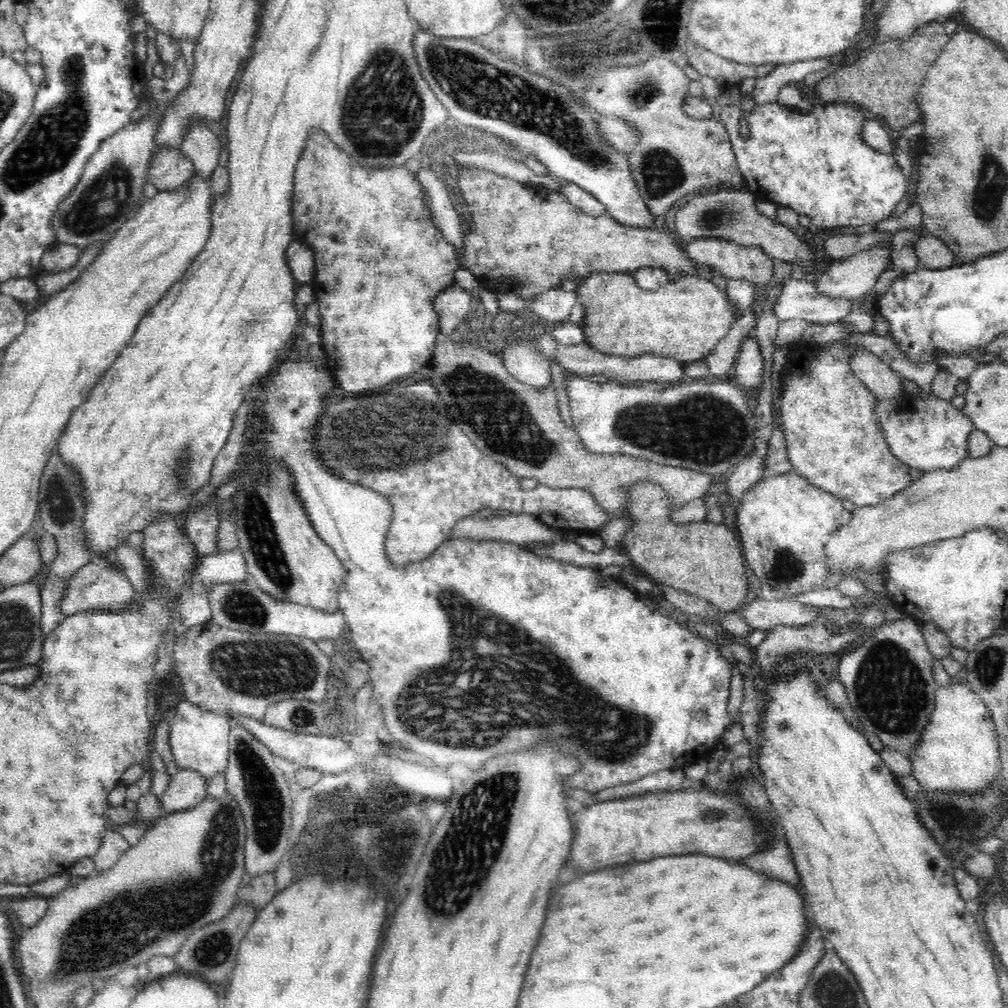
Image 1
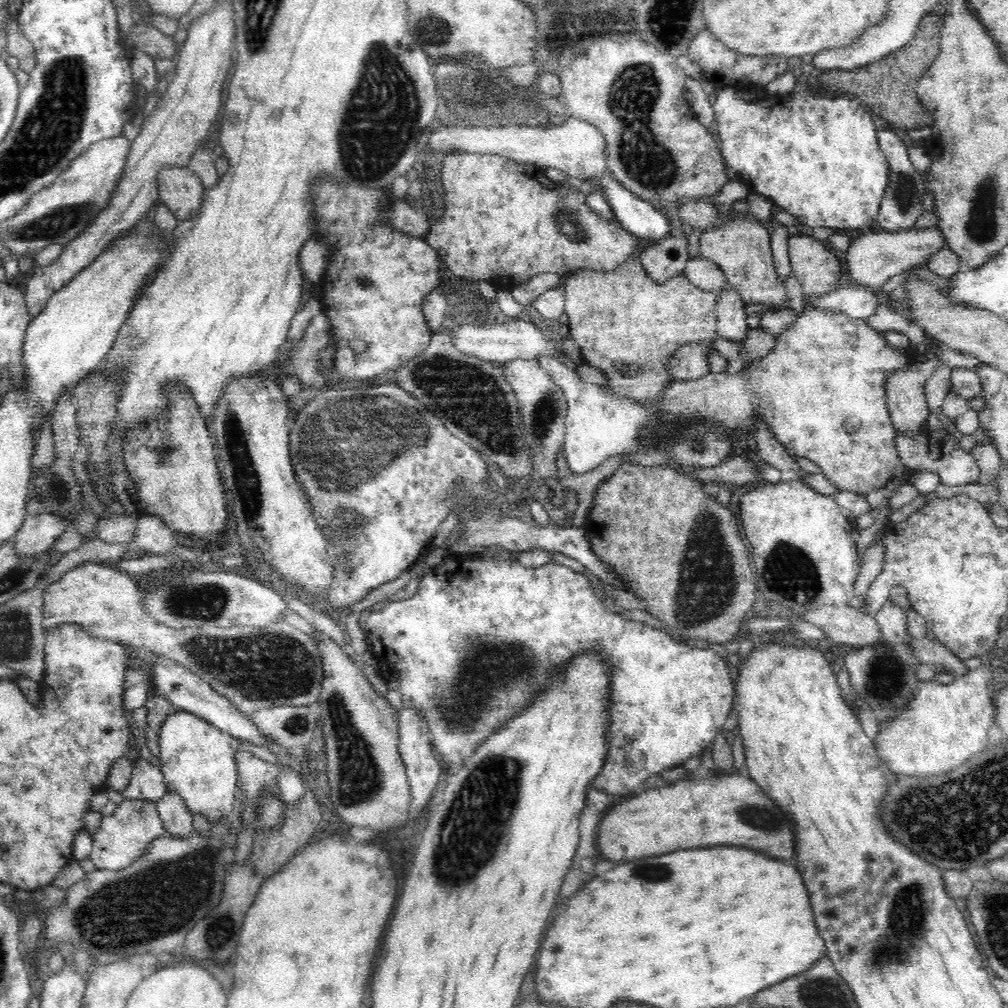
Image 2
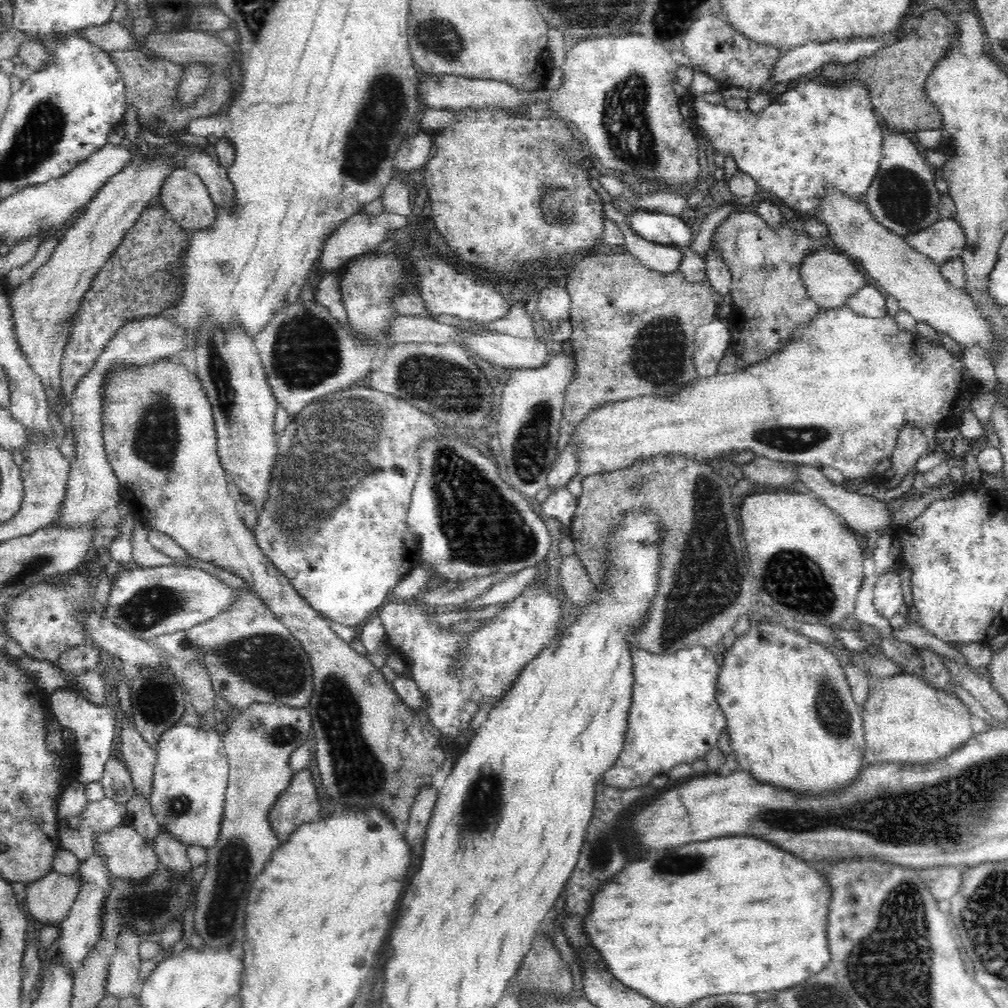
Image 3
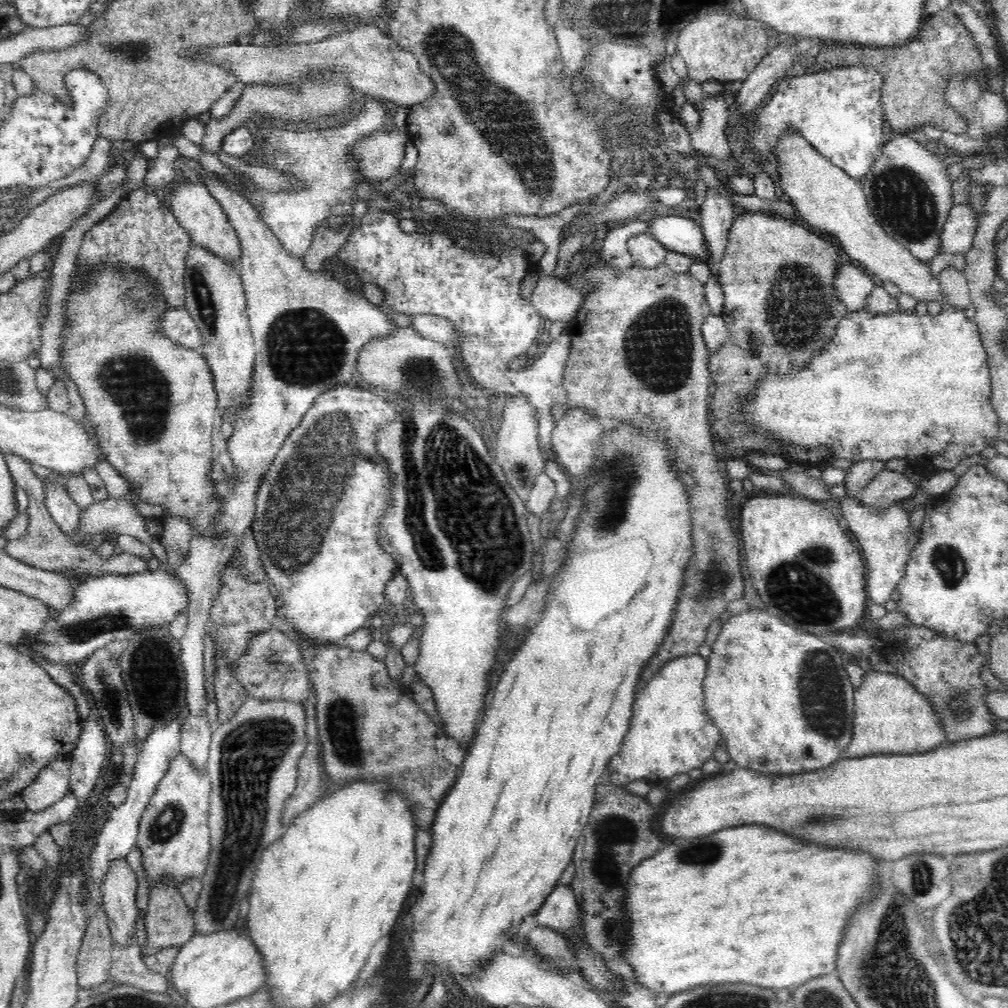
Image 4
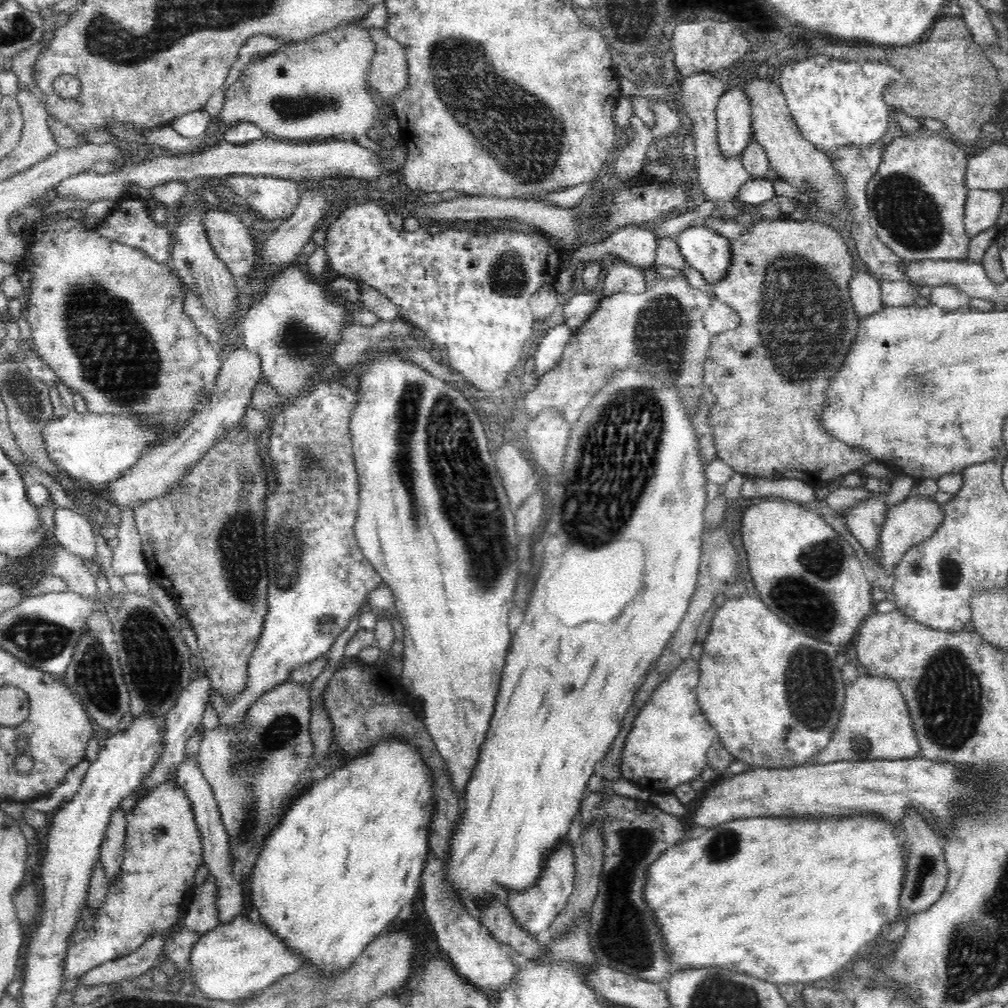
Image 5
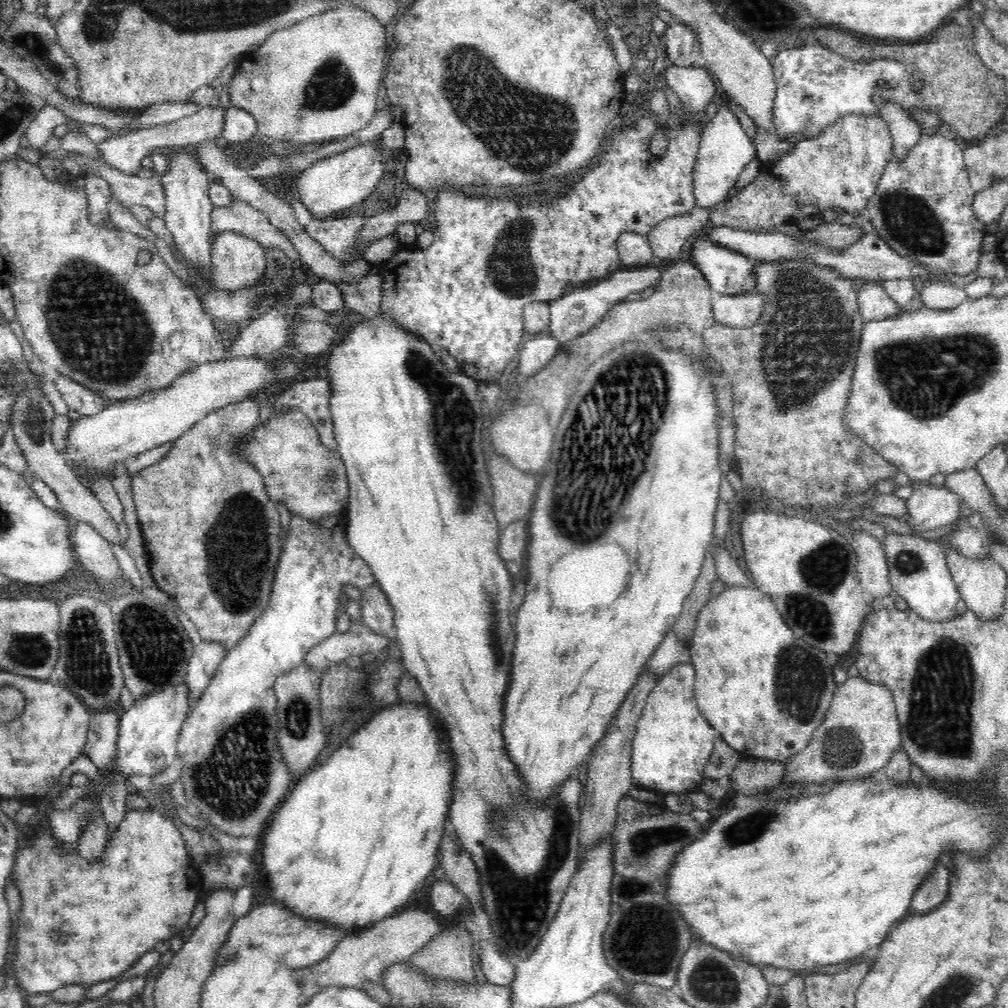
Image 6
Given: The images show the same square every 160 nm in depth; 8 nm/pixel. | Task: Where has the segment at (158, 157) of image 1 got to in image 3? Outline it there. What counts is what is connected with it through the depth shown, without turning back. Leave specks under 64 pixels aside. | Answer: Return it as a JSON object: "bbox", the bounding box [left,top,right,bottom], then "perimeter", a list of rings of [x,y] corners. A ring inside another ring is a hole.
{"bbox":[161,168,216,229],"perimeter":[[[180,168],[161,188],[162,208],[184,229],[204,229],[216,221],[216,203],[196,173]]]}

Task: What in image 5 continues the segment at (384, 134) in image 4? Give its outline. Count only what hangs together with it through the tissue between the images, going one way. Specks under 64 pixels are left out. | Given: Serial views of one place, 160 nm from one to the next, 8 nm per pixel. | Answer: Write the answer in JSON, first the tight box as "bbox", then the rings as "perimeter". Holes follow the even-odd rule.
{"bbox":[56,138,383,206],"perimeter":[[[222,138],[217,145],[200,153],[181,154],[181,157],[164,153],[155,160],[145,159],[136,165],[127,165],[116,170],[100,174],[94,170],[74,175],[56,186],[58,198],[72,198],[88,206],[99,200],[117,202],[126,196],[129,187],[153,187],[178,179],[189,181],[202,177],[224,177],[225,174],[252,174],[252,176],[268,176],[286,180],[301,181],[304,179],[320,179],[322,177],[342,177],[374,180],[380,176],[383,168],[376,152],[364,148],[356,139],[334,140],[327,143],[285,143],[277,139],[256,139],[242,146],[232,145]]]}

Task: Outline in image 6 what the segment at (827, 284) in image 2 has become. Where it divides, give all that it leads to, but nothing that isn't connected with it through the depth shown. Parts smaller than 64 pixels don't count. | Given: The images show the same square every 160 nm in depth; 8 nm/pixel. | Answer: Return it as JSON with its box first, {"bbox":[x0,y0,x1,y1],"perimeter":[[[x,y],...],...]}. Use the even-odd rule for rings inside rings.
{"bbox":[858,281,902,321],"perimeter":[[[867,281],[858,290],[859,313],[865,321],[883,321],[898,316],[902,309],[885,292],[881,282]]]}

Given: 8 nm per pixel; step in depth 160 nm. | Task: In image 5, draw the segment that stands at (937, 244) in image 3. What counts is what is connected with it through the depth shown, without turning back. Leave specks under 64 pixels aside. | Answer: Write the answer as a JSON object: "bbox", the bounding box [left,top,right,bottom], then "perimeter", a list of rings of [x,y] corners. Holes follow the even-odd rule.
{"bbox":[964,190,1002,238],"perimeter":[[[969,190],[964,206],[964,229],[971,238],[997,224],[1002,210],[999,192],[994,190]]]}

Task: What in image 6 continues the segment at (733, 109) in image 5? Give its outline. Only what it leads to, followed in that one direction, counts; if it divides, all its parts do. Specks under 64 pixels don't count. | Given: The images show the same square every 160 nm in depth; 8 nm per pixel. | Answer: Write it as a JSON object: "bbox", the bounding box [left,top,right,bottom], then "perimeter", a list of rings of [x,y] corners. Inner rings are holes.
{"bbox":[693,98,757,208],"perimeter":[[[719,98],[717,108],[701,134],[696,166],[693,168],[693,197],[696,206],[706,208],[726,201],[738,180],[739,174],[751,160],[757,159],[752,145],[728,99]]]}

